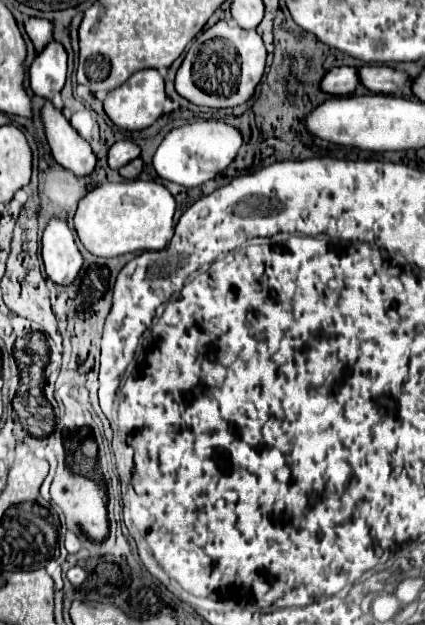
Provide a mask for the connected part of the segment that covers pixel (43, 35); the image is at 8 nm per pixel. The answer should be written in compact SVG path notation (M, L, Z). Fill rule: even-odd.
M28 18L28 20L24 22L24 26L26 26L26 34L28 34L28 38L32 40L36 52L40 52L42 48L46 48L46 44L54 38L54 36L52 36L54 26L50 24L50 20Z

